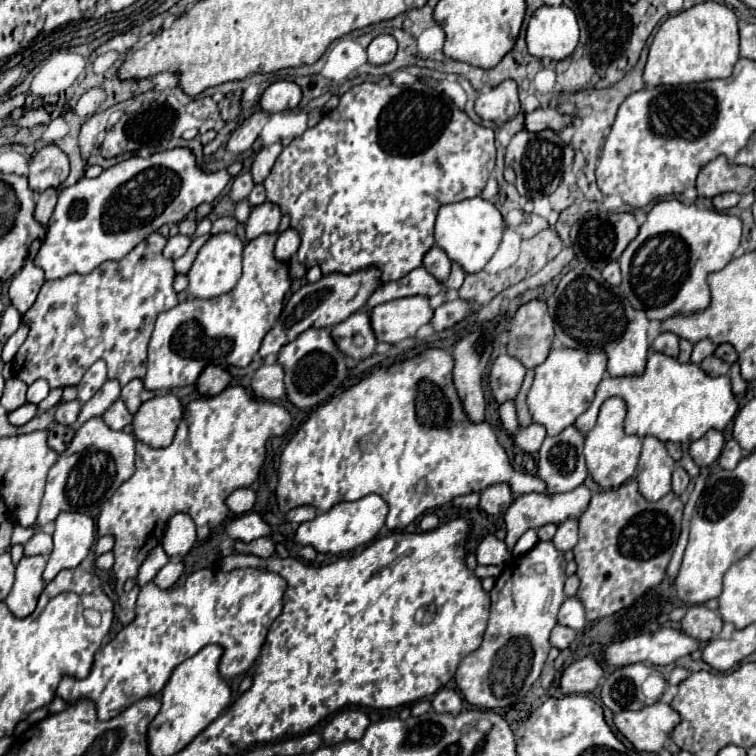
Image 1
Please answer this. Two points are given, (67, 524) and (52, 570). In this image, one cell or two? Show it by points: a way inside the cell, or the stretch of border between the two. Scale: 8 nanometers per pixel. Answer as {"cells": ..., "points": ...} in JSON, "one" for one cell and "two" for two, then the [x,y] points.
{"cells":"one","points":[[63,548]]}

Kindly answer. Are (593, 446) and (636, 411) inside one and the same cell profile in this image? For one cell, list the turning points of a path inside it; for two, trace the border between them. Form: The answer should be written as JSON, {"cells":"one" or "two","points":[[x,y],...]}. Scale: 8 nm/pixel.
{"cells":"two","points":[[610,397],[620,396],[625,400],[627,405],[627,415],[624,421],[625,432],[628,435],[639,436],[642,439]]}

